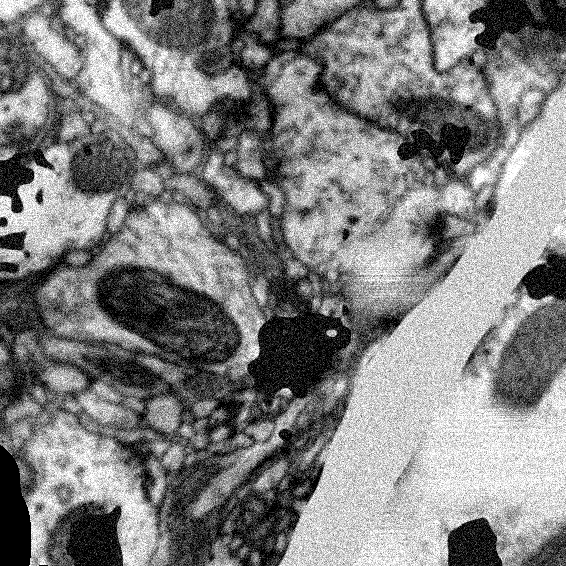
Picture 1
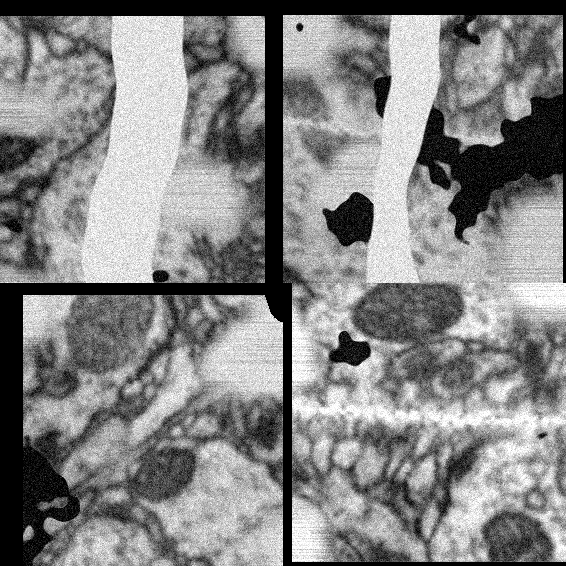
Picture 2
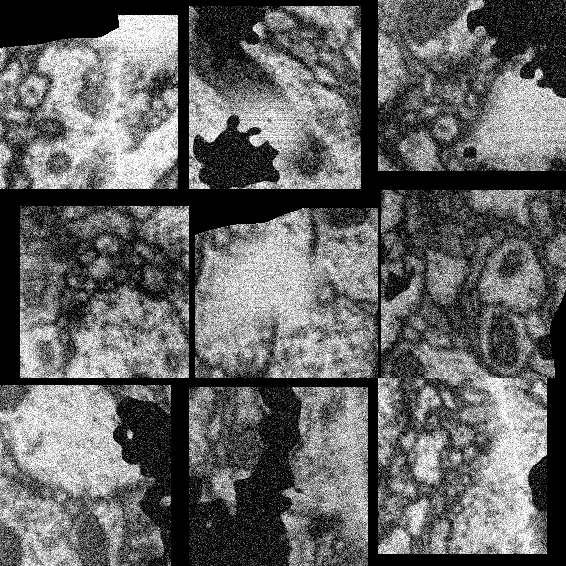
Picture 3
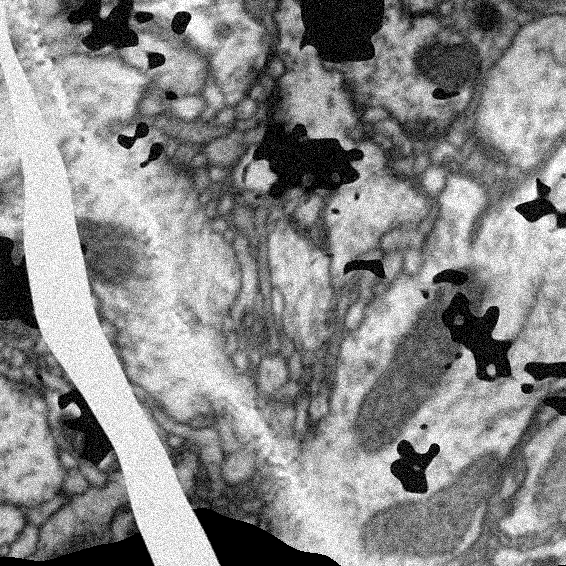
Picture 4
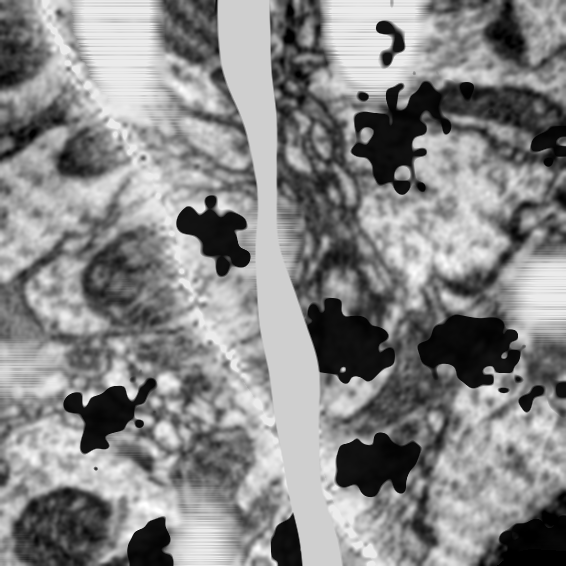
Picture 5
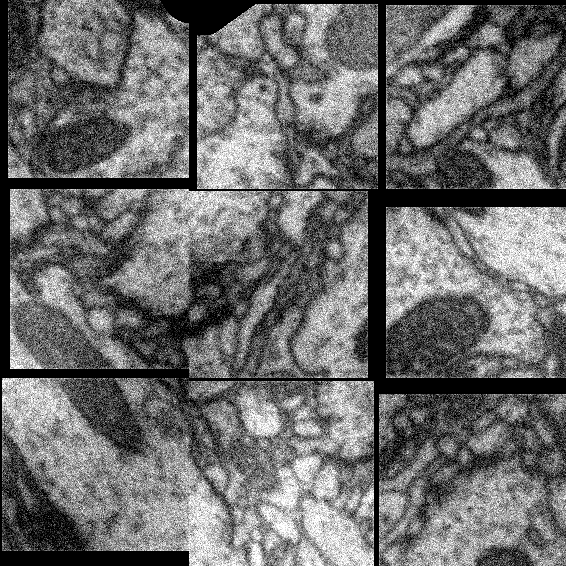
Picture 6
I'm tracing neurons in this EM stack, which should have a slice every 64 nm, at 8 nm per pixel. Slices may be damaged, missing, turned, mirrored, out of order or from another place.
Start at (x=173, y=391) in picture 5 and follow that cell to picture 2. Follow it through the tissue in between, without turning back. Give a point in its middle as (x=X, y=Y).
(x=410, y=391)

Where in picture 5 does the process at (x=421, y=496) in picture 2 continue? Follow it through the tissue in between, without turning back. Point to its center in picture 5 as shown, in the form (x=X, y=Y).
(x=164, y=433)

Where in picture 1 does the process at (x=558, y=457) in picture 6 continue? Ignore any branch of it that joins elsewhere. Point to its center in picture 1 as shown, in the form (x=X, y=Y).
(x=23, y=430)

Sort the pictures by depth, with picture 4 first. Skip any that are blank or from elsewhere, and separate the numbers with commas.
4, 3, 6, 2, 1, 5

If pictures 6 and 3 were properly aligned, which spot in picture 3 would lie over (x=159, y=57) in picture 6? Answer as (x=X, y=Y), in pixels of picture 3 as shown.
(x=301, y=328)

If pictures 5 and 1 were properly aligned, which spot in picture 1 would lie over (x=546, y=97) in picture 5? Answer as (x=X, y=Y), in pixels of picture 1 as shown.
(x=455, y=106)

